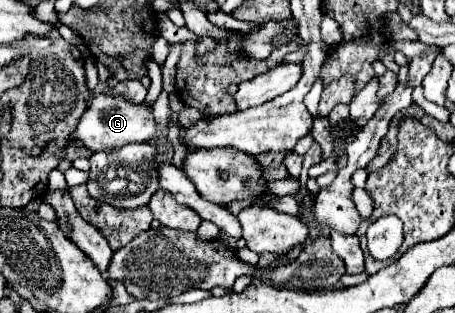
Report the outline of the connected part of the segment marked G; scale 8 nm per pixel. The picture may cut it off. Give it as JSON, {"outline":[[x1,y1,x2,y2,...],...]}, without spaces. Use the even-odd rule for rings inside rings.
{"outline":[[100,93,92,99,90,107,84,111,78,131,74,131,74,139,70,143,80,143,90,151,108,151,128,143,144,143,150,141,152,135,158,131,158,123,152,115,152,107,146,103,130,103,122,95,114,93]]}

